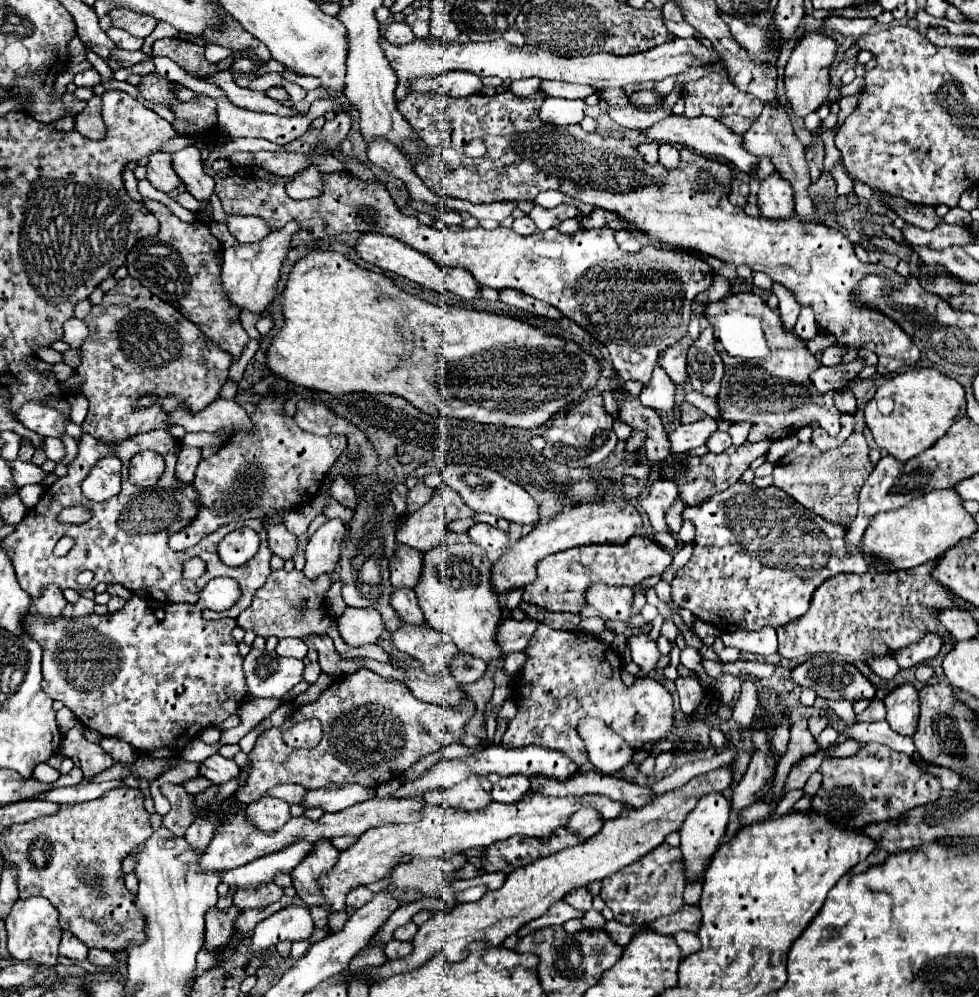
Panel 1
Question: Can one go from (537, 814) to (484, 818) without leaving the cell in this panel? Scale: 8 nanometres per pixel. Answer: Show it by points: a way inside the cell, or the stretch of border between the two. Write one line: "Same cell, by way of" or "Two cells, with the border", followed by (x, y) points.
Same cell, by way of (536, 815)

